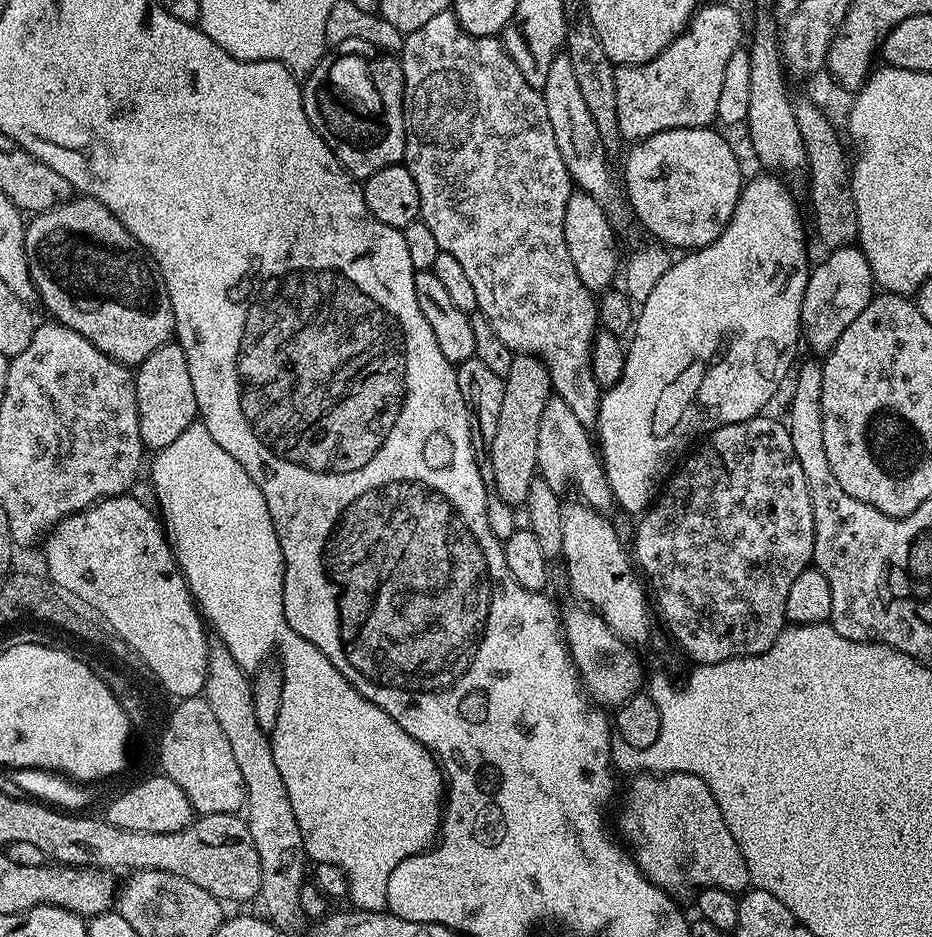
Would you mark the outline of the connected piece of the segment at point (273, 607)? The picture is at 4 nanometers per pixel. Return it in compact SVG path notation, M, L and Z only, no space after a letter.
M203 422L186 426L175 442L170 442L170 446L159 449L153 456L156 457L152 460L152 488L156 491L156 500L160 503L158 512L166 521L184 581L197 608L207 618L211 629L213 626L220 635L217 636L219 641L234 654L234 662L251 674L276 652L278 644L288 648L288 640L292 640L292 636L284 636L287 624L284 617L284 559L266 498L262 490L258 490L254 478L250 478L250 474L214 442Z

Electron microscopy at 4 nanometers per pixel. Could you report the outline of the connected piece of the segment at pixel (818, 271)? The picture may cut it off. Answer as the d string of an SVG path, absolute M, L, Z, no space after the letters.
M859 247L833 248L827 253L828 257L820 265L813 267L808 274L806 294L802 298L800 311L800 326L802 340L809 344L816 354L827 354L842 338L842 330L866 310L874 295L874 281L870 262L866 262L864 253Z

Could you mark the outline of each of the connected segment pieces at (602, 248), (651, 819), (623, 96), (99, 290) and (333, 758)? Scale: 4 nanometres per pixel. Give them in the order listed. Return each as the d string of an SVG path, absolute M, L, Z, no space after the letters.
M573 191L566 202L566 218L564 233L566 234L566 250L570 250L570 262L574 262L574 270L578 270L578 278L586 290L593 294L601 294L611 289L617 282L616 271L621 271L622 256L616 253L616 232L604 213L605 205L595 200L588 192Z
M666 772L636 774L631 780L628 805L620 816L620 828L625 838L632 843L630 855L647 880L669 894L695 893L705 888L721 888L740 894L752 884L746 858L742 858L742 850L738 850L738 842L734 842L730 826L726 826L726 818L722 818L722 810L718 810L718 802L704 779L689 772Z
M705 3L666 50L645 64L617 67L618 126L625 141L645 140L675 128L707 128L716 120L718 94L730 54L746 36L740 16L728 4Z
M77 195L58 204L52 209L37 212L27 221L24 230L26 258L30 266L30 278L36 287L39 303L48 307L53 321L64 324L70 330L82 334L98 350L102 350L119 364L139 366L158 346L173 339L176 319L170 306L170 294L156 261L102 206L102 202L91 200L89 196Z
M344 688L344 716L348 716L348 720L340 720L340 716L336 716L336 720L332 720L332 716L320 716L320 720L278 720L274 726L274 730L270 734L272 742L272 753L274 754L274 762L278 766L278 774L282 774L282 782L286 782L286 794L290 794L290 806L294 806L294 818L298 818L298 830L302 830L302 842L304 843L304 851L309 861L316 864L333 864L338 866L346 874L348 879L348 895L349 901L353 900L355 907L362 912L378 912L386 905L386 882L390 878L390 874L394 874L394 866L398 866L398 862L402 862L406 858L416 856L419 852L425 851L437 839L440 831L440 821L442 819L442 805L446 799L446 781L444 773L438 763L437 757L422 744L415 740L410 734L406 734L406 730L402 730L402 726L398 726L398 722L394 722L394 718L390 718L378 706L374 706L366 698L362 698L352 688Z

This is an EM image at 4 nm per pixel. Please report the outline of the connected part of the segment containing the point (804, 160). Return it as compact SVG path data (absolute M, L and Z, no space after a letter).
M764 16L756 24L756 29L751 29L750 40L752 44L748 48L750 58L750 110L746 121L748 136L752 139L752 152L756 160L761 164L763 171L768 174L775 174L785 181L792 182L805 175L808 167L808 155L802 142L802 134L798 134L798 122L794 119L793 101L788 100L788 88L784 85L785 69L782 67L781 43L778 41L778 24L775 24L770 17Z

